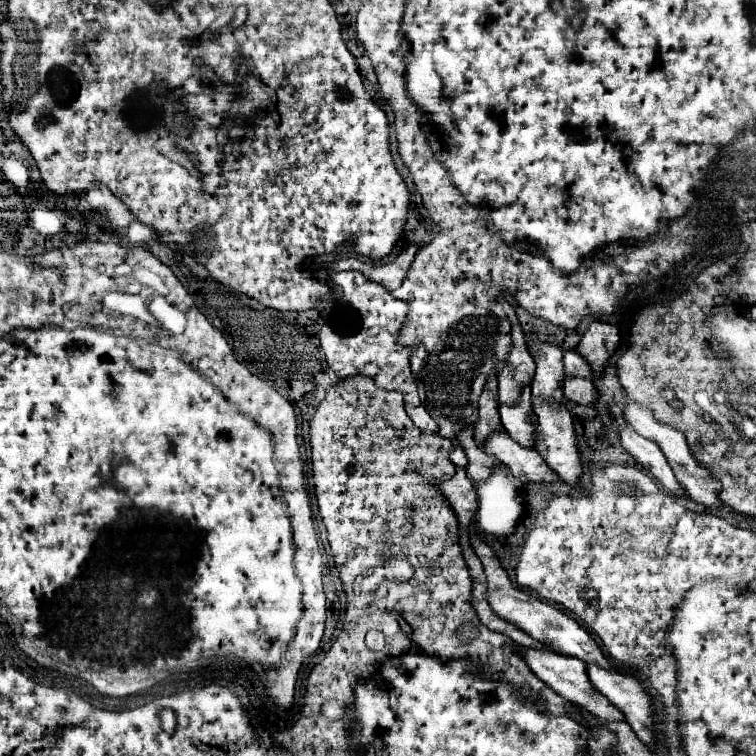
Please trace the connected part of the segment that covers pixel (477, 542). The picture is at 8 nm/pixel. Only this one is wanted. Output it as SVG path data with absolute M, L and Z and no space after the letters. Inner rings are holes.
M471 535L471 547L477 553L479 561L483 563L483 569L485 569L485 575L487 575L487 601L489 601L495 615L499 615L501 619L513 623L517 629L525 631L527 635L531 635L533 639L543 643L547 649L553 649L553 651L563 653L563 655L573 655L573 657L577 657L577 659L581 659L585 663L601 663L601 667L611 669L611 665L603 657L601 649L597 647L597 643L591 639L591 635L573 617L565 615L555 605L551 605L547 601L541 601L541 599L537 599L533 595L527 595L523 589L515 587L511 583L511 579L507 577L505 569L501 567L501 563L497 561L491 547L487 547L479 537Z

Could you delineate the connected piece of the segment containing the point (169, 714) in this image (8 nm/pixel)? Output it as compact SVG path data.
M163 709L159 714L159 719L161 719L161 728L165 733L169 733L173 736L175 731L175 726L177 723L177 717L173 713L172 709Z

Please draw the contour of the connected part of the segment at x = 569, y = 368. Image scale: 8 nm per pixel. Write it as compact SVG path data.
M565 351L563 359L565 359L565 373L567 375L585 375L585 377L591 377L591 367L589 367L589 363L579 353Z

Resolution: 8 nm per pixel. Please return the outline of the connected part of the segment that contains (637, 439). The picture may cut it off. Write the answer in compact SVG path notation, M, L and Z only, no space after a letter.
M625 425L619 431L619 437L621 437L621 445L635 457L635 461L641 463L645 469L649 469L663 483L665 489L669 489L671 493L675 493L679 497L685 497L685 491L681 491L681 485L677 483L671 467L667 465L663 451L653 441L641 437L629 425Z

